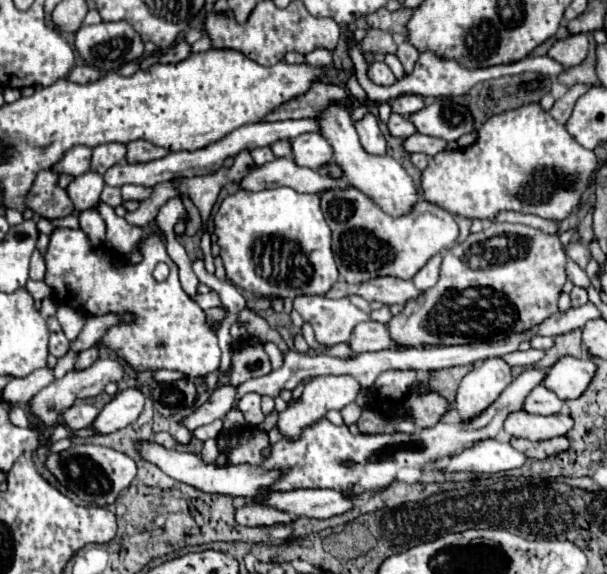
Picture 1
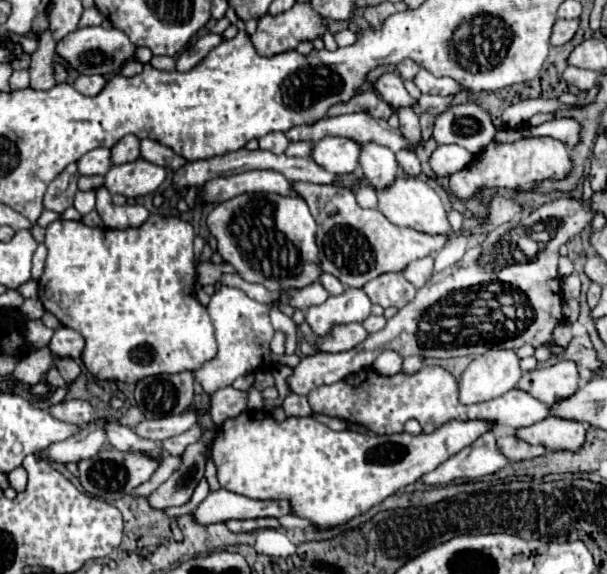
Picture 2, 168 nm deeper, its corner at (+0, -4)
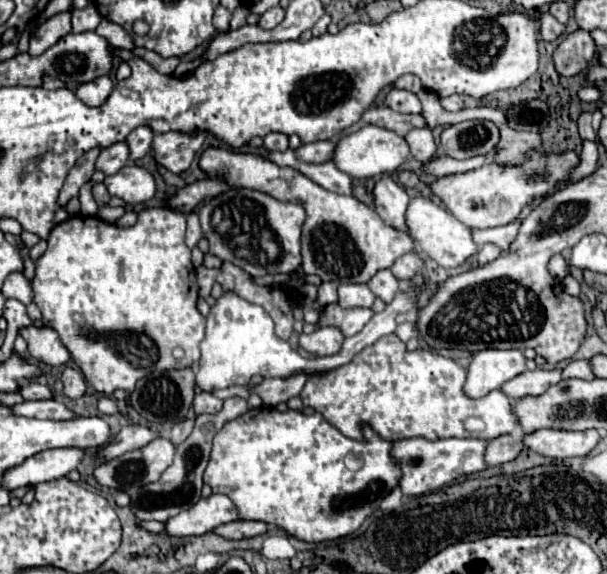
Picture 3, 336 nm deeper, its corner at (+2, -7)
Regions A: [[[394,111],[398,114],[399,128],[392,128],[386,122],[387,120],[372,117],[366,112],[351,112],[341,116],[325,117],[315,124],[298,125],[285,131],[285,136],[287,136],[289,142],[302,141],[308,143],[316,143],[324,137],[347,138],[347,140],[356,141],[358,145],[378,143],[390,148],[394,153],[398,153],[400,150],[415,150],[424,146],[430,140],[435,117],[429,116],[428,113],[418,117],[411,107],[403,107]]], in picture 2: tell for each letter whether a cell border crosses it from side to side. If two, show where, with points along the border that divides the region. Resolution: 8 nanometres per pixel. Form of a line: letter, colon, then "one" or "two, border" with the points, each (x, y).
A: two, border (419, 117), (420, 138), (417, 141), (413, 142), (405, 138), (400, 133), (399, 128)

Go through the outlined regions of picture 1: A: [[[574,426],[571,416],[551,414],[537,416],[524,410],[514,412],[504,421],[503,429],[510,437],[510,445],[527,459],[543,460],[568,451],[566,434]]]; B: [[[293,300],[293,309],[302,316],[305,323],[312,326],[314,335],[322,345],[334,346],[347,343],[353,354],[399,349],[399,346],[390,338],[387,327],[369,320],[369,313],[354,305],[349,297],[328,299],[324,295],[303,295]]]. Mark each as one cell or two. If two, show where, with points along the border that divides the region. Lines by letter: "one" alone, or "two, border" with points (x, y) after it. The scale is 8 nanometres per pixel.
A: two, border (565, 436), (557, 435), (539, 441), (532, 441), (524, 437), (511, 437)
B: two, border (368, 319), (360, 321), (351, 330), (347, 343)

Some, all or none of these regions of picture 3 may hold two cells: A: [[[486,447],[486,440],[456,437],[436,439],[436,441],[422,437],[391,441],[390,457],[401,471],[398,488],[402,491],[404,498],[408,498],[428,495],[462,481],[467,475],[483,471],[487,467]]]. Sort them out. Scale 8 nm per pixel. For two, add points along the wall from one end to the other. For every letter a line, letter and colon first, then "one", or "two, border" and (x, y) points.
A: one

